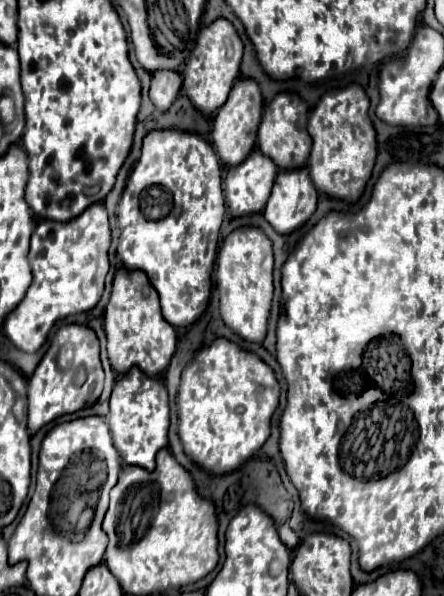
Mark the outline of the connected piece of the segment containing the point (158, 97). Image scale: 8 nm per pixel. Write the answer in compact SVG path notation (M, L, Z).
M157 71L151 79L149 97L159 111L167 111L181 91L181 75L177 71Z

